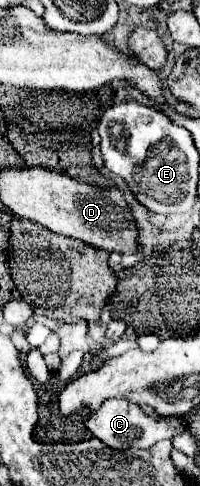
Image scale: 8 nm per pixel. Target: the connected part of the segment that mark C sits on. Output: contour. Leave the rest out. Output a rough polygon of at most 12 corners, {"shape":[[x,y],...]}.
{"shape":[[108,399],[86,427],[112,449],[148,449],[184,431],[176,417],[148,417]]}

